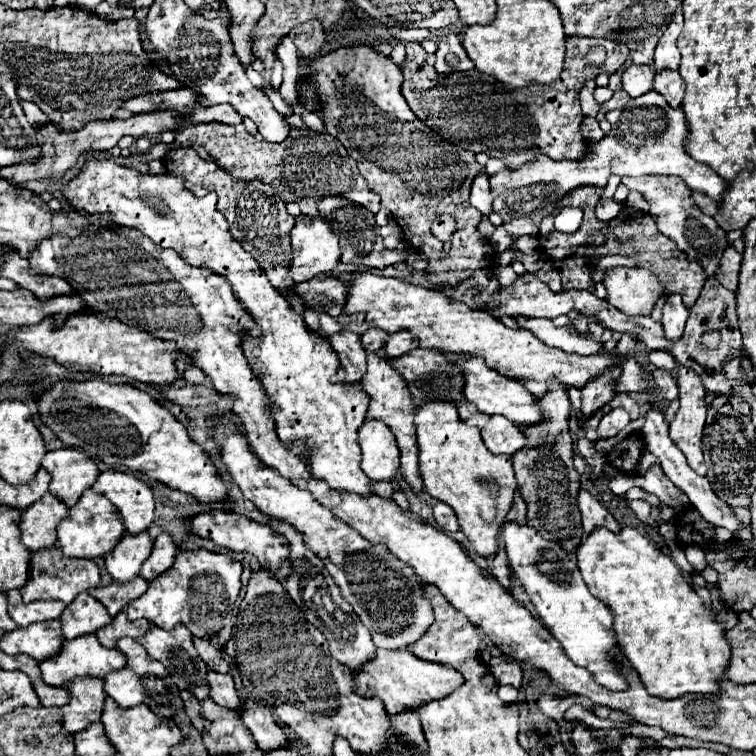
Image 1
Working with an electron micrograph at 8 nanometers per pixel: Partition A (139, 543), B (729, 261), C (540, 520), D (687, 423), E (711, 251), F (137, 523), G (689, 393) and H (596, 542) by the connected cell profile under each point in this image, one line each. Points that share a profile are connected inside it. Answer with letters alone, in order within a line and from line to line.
A
B
C
D G
E
F
H

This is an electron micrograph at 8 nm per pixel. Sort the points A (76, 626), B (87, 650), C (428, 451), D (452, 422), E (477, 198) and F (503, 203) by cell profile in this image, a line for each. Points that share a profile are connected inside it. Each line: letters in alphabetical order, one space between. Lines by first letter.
A
B
C D
E
F

